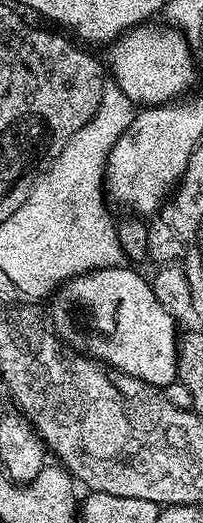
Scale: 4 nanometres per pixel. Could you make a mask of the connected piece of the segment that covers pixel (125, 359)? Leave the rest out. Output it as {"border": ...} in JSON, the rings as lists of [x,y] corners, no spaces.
{"border":[[[137,268],[97,269],[95,273],[84,273],[67,281],[49,298],[49,324],[71,350],[136,379],[144,379],[149,385],[175,384],[179,326],[156,299],[151,282],[134,269]]]}

